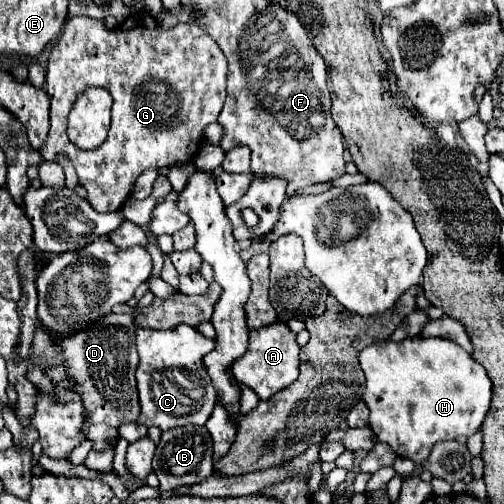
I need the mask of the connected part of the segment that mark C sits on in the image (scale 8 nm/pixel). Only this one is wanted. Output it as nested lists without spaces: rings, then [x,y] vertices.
[[[178,324],[170,330],[140,328],[136,334],[136,348],[140,356],[136,380],[142,406],[138,422],[146,426],[158,426],[162,430],[170,430],[174,426],[184,424],[204,426],[216,406],[214,386],[210,382],[210,376],[204,374],[202,364],[202,358],[210,350],[214,350],[214,338],[206,338],[196,328],[186,324]]]

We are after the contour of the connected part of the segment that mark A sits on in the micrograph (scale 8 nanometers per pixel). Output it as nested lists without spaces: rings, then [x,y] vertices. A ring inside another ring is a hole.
[[[276,322],[258,330],[250,330],[250,346],[242,358],[232,364],[232,374],[238,382],[250,386],[260,400],[274,396],[284,386],[290,386],[298,378],[298,352],[300,346],[296,342],[296,334],[288,328],[288,324]]]

